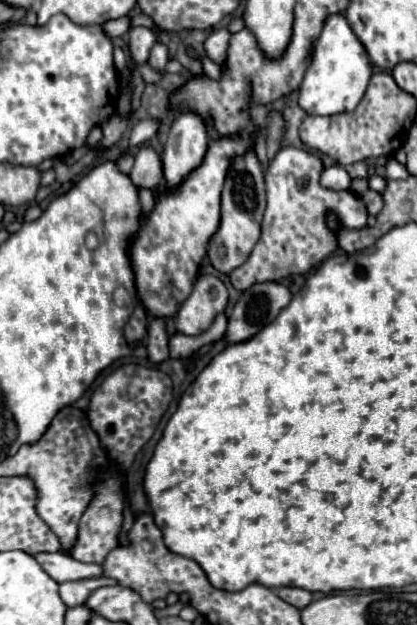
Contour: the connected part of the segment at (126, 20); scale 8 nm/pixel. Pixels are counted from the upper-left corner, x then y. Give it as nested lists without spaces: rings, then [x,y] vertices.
[[[122,17],[122,19],[112,19],[106,25],[102,25],[106,35],[110,37],[122,37],[128,29],[130,29],[130,17]]]

